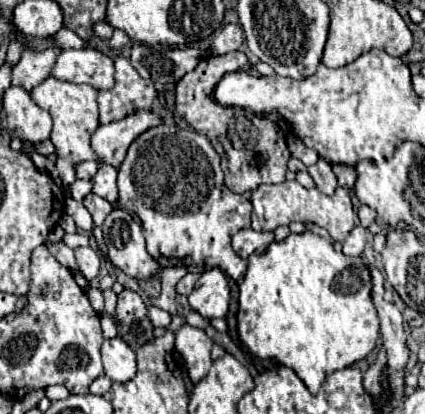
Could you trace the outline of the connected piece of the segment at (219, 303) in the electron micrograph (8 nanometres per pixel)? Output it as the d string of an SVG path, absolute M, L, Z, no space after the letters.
M219 268L203 272L189 294L189 304L203 318L223 318L229 306L229 284L225 274Z

